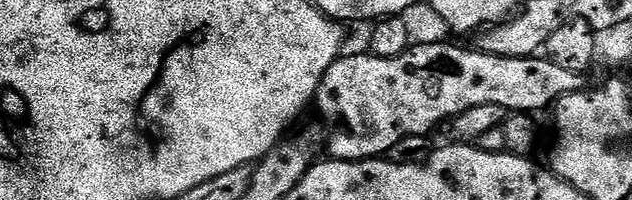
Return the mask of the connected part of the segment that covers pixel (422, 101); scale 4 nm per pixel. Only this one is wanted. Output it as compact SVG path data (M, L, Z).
M446 41L433 45L410 46L399 57L388 59L368 53L351 56L342 54L341 58L327 69L315 96L315 107L321 110L324 126L327 128L327 151L335 159L360 161L388 156L389 150L403 137L434 134L440 123L448 124L456 115L475 109L475 105L503 105L510 113L538 113L544 107L552 108L558 99L570 95L572 91L582 90L582 76L571 69L562 69L548 57L512 59L488 55L485 51L474 49L464 51L452 47Z

